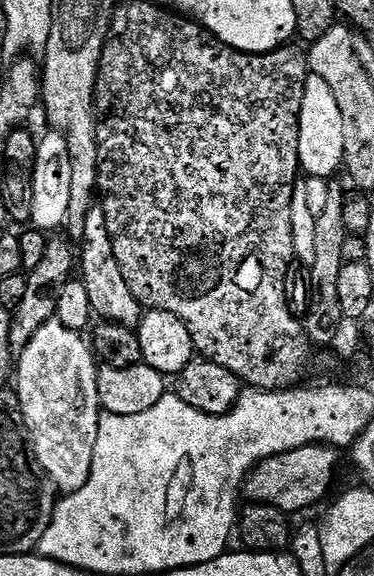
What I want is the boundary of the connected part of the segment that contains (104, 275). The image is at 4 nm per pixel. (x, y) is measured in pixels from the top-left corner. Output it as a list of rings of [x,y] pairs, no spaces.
[[[93,205],[90,209],[84,226],[82,246],[84,246],[84,251],[82,247],[82,254],[78,259],[80,266],[78,275],[86,285],[86,294],[90,297],[93,316],[106,323],[117,323],[133,329],[139,327],[142,308],[138,297],[130,293],[130,285],[122,273],[122,265],[118,265],[118,257],[114,253],[103,206]]]

